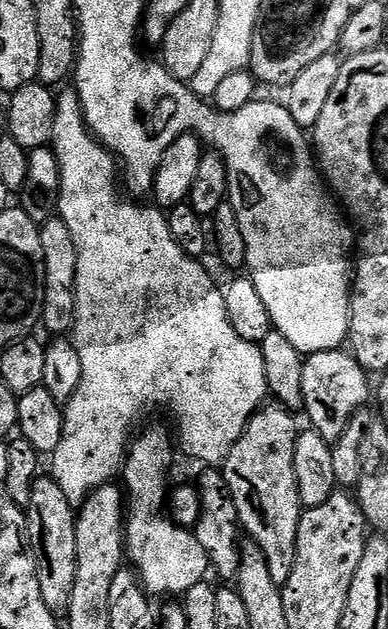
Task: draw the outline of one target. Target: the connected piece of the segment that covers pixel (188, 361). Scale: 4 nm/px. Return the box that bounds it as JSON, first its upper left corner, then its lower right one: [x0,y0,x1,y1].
[49,89,269,509]

